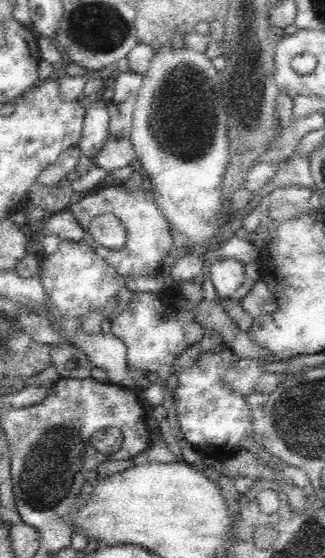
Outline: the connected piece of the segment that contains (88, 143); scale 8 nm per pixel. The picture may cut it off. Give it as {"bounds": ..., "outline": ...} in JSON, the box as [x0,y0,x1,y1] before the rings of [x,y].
{"bounds":[78,99,109,158],"outline":[[[92,99],[86,110],[81,137],[78,141],[80,151],[89,158],[95,157],[108,138],[109,114],[107,102]]]}

